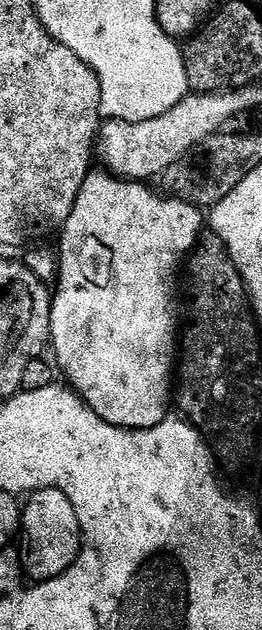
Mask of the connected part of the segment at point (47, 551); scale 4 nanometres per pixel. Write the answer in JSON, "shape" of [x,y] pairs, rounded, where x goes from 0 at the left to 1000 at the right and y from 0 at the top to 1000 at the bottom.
{"shape":[[[156,775],[103,789],[84,806],[76,837],[92,870],[84,887],[103,919],[122,924],[202,921],[240,911],[290,890],[305,876],[305,837],[282,816],[282,803],[267,803],[267,790],[218,775]]]}

